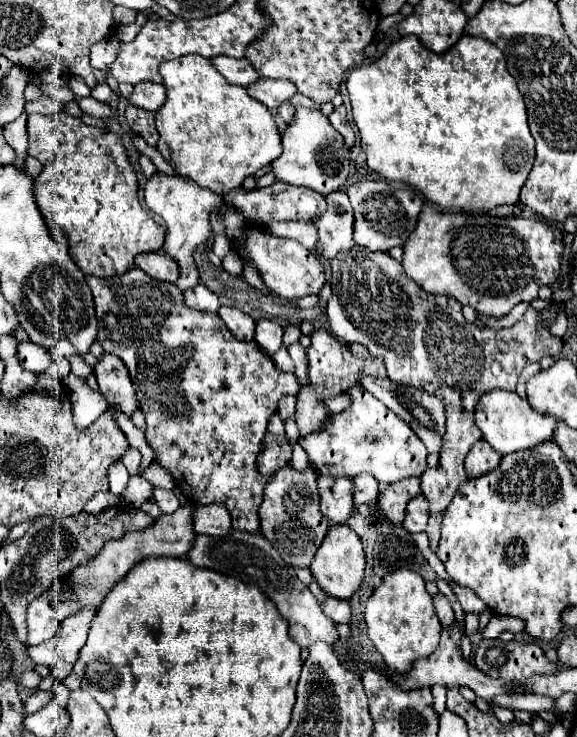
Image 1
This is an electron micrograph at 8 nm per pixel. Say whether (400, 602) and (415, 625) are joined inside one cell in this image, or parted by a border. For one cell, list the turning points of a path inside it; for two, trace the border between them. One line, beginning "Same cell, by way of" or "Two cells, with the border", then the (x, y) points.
Same cell, by way of (403, 613)

